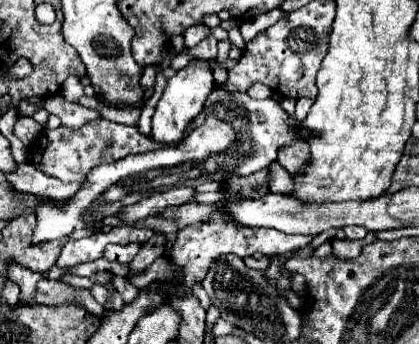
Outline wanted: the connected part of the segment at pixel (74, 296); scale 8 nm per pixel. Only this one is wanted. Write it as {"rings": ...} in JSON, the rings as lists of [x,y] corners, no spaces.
{"rings":[[[41,280],[37,284],[37,294],[25,302],[27,306],[37,306],[37,304],[43,304],[43,306],[59,306],[63,302],[79,302],[83,308],[87,308],[93,316],[97,318],[105,318],[105,310],[103,306],[99,306],[95,302],[95,298],[91,296],[89,290],[75,290],[59,280]]]}

